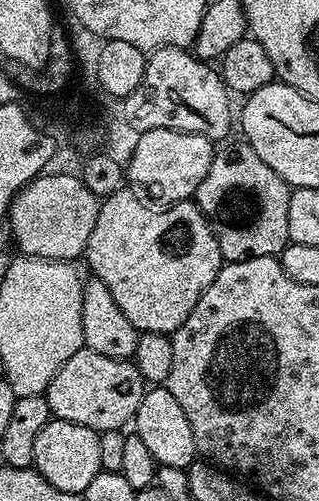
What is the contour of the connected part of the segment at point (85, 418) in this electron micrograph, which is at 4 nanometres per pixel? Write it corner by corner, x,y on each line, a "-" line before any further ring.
83,347
51,378
44,397
50,413
56,419
87,426
97,433
116,432
124,429
139,410
139,402
145,397
147,385
139,374
137,365
129,360
107,358

